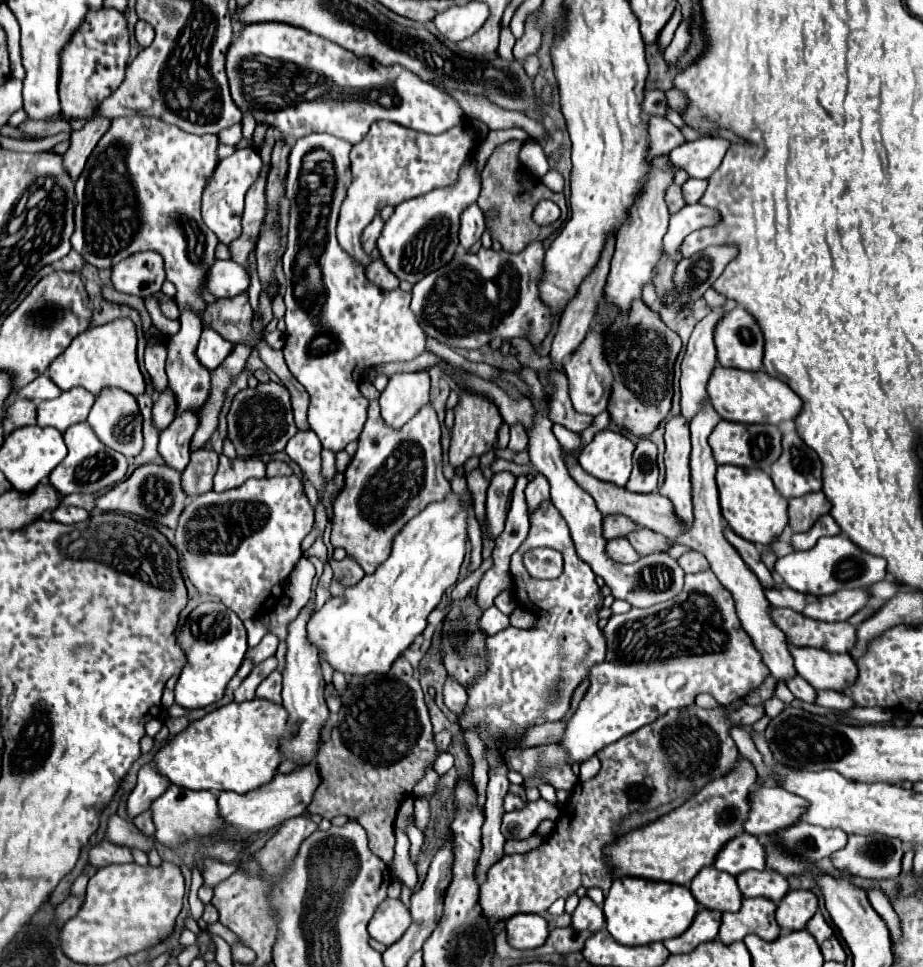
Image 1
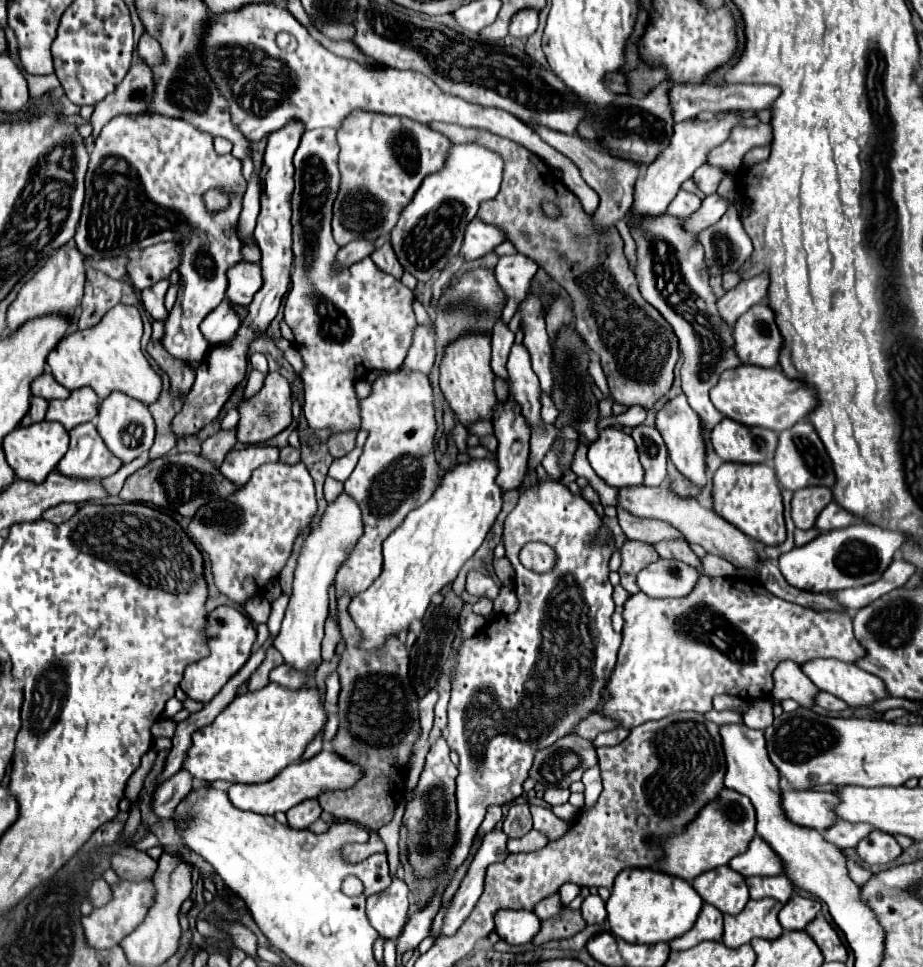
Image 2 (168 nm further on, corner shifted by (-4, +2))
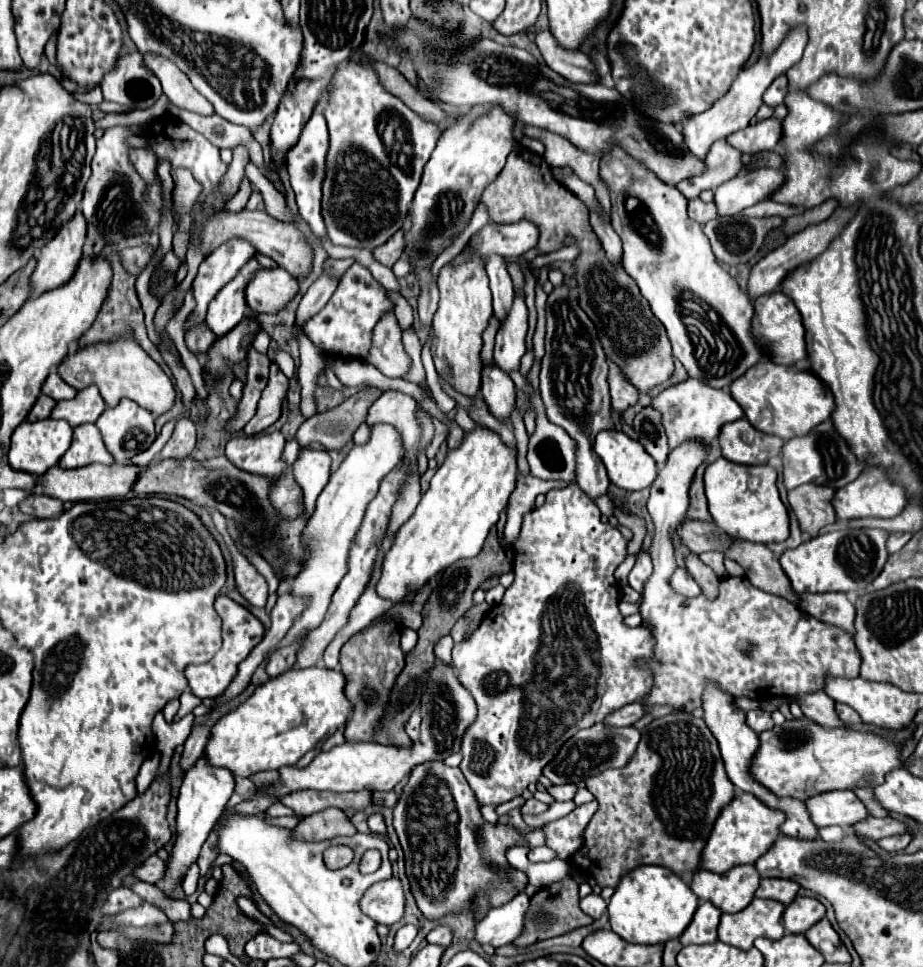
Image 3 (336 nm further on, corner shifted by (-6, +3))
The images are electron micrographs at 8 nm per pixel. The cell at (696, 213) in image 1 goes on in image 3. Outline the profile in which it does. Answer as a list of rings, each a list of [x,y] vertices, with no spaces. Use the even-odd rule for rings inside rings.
[[[761,167],[753,173],[741,173],[725,181],[725,185],[717,187],[715,191],[719,215],[737,215],[743,209],[765,201],[779,189],[779,185],[783,185],[783,181],[785,173],[771,167]]]

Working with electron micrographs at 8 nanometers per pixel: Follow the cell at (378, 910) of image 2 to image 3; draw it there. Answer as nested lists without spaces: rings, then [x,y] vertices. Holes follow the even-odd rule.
[[[391,877],[387,881],[373,883],[363,893],[359,907],[375,923],[383,923],[383,925],[391,927],[393,923],[397,923],[403,917],[403,909],[405,909],[401,881]]]

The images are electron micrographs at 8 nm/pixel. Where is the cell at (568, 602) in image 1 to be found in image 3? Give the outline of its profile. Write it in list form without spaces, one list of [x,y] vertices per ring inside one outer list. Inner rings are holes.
[[[569,483],[563,489],[551,489],[545,495],[545,503],[539,509],[525,513],[523,527],[521,527],[519,539],[515,541],[513,549],[515,549],[515,561],[513,561],[515,581],[513,581],[513,585],[505,591],[501,603],[497,603],[493,609],[489,609],[485,613],[479,629],[471,635],[471,639],[455,643],[455,647],[453,647],[453,665],[457,669],[457,677],[459,677],[461,685],[465,685],[465,689],[471,691],[471,695],[477,703],[477,711],[479,711],[477,721],[463,735],[463,745],[461,745],[463,761],[461,761],[459,769],[463,771],[465,779],[469,781],[469,785],[475,791],[475,797],[481,805],[491,805],[491,803],[499,805],[499,803],[505,803],[505,801],[521,795],[529,783],[537,783],[543,767],[549,761],[553,761],[553,757],[557,755],[561,745],[571,735],[603,721],[609,713],[613,713],[613,709],[621,709],[623,705],[629,705],[633,701],[643,701],[649,695],[649,689],[653,687],[651,669],[647,665],[643,665],[643,667],[637,665],[637,661],[653,661],[655,659],[653,635],[649,633],[649,629],[645,629],[645,625],[627,627],[623,623],[621,611],[617,609],[617,595],[619,595],[617,587],[619,585],[617,585],[617,579],[613,573],[627,557],[627,539],[619,533],[619,529],[601,521],[599,507],[575,483]]]

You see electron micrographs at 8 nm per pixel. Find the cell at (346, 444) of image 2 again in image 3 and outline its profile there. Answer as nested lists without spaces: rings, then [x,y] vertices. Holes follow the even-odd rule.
[[[365,387],[335,409],[309,417],[295,435],[299,445],[307,447],[311,443],[321,443],[329,451],[341,449],[353,437],[353,431],[359,427],[359,423],[365,421],[367,409],[375,399],[379,399],[379,395],[381,389]]]

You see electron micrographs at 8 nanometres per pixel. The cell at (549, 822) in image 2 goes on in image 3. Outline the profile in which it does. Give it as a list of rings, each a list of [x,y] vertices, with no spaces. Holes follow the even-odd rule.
[[[597,801],[579,805],[575,811],[565,815],[563,819],[551,821],[543,827],[547,837],[547,847],[551,847],[559,859],[571,857],[583,845],[583,831],[597,811]]]

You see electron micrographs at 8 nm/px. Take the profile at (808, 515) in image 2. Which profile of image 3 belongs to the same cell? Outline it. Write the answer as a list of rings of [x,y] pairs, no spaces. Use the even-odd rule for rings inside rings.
[[[801,485],[789,491],[789,505],[795,511],[801,531],[809,533],[811,537],[819,535],[827,525],[835,523],[835,511],[831,505],[835,491],[831,487],[821,485]]]

